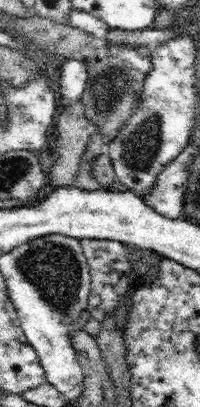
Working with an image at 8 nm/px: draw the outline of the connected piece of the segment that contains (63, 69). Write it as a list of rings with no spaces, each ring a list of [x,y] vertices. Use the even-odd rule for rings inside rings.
[[[75,58],[61,59],[60,64],[60,93],[62,103],[58,108],[66,108],[77,103],[86,89],[87,71],[83,61]]]

